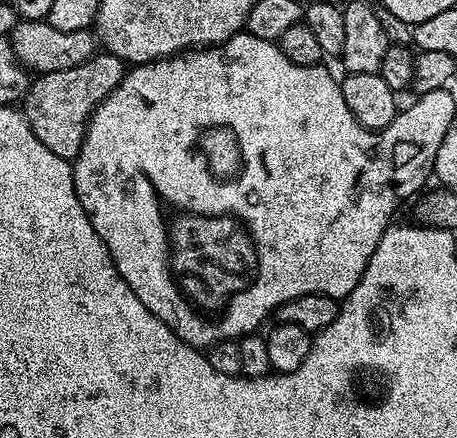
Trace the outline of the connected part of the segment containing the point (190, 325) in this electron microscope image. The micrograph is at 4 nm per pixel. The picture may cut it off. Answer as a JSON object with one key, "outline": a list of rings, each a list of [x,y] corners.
{"outline":[[[241,32],[230,40],[219,42],[216,46],[193,48],[170,58],[159,58],[156,62],[141,62],[133,65],[125,73],[124,79],[120,82],[118,88],[102,102],[100,107],[92,114],[92,119],[88,121],[88,131],[84,137],[83,146],[78,152],[76,159],[72,162],[74,188],[78,192],[78,200],[86,212],[90,224],[94,224],[94,232],[98,232],[98,236],[106,244],[106,248],[110,252],[110,256],[114,260],[122,280],[126,280],[126,284],[130,284],[134,296],[138,296],[138,300],[142,300],[142,304],[146,304],[146,308],[150,308],[150,312],[154,312],[154,316],[158,316],[158,320],[162,320],[162,324],[169,326],[186,344],[197,348],[211,348],[220,342],[231,342],[242,339],[248,334],[257,333],[261,329],[260,325],[267,318],[271,319],[274,311],[279,306],[286,304],[290,300],[298,300],[298,296],[321,294],[337,300],[347,298],[348,294],[354,292],[354,288],[362,280],[362,276],[366,272],[366,264],[370,260],[370,256],[374,256],[374,248],[378,248],[382,236],[388,231],[388,227],[393,225],[395,218],[392,217],[395,216],[396,209],[407,198],[413,197],[412,199],[415,199],[425,189],[423,186],[427,184],[428,178],[430,182],[433,177],[432,165],[438,156],[438,151],[436,150],[436,126],[428,126],[428,122],[424,122],[424,126],[420,126],[420,122],[412,122],[412,118],[416,118],[416,110],[412,106],[412,114],[397,113],[395,120],[384,130],[367,130],[350,112],[350,108],[342,96],[342,88],[338,78],[335,78],[326,67],[327,65],[324,64],[319,66],[294,64],[294,60],[290,60],[280,51],[277,43],[247,32]]]}

